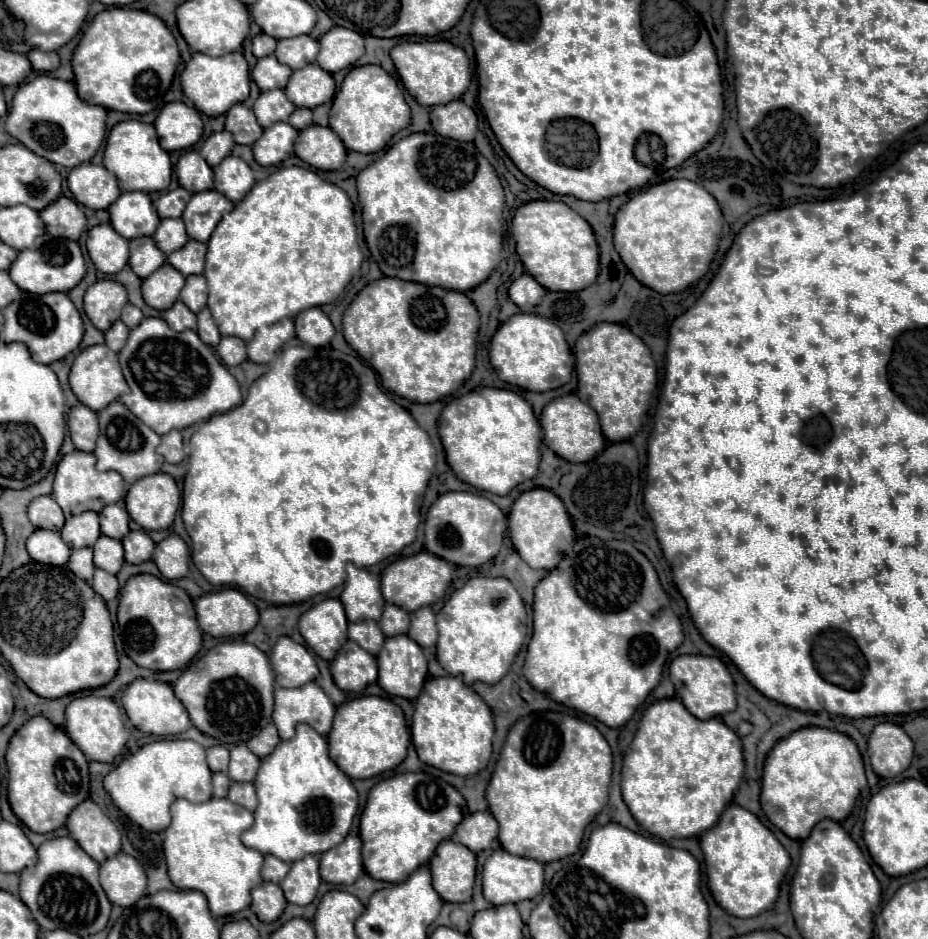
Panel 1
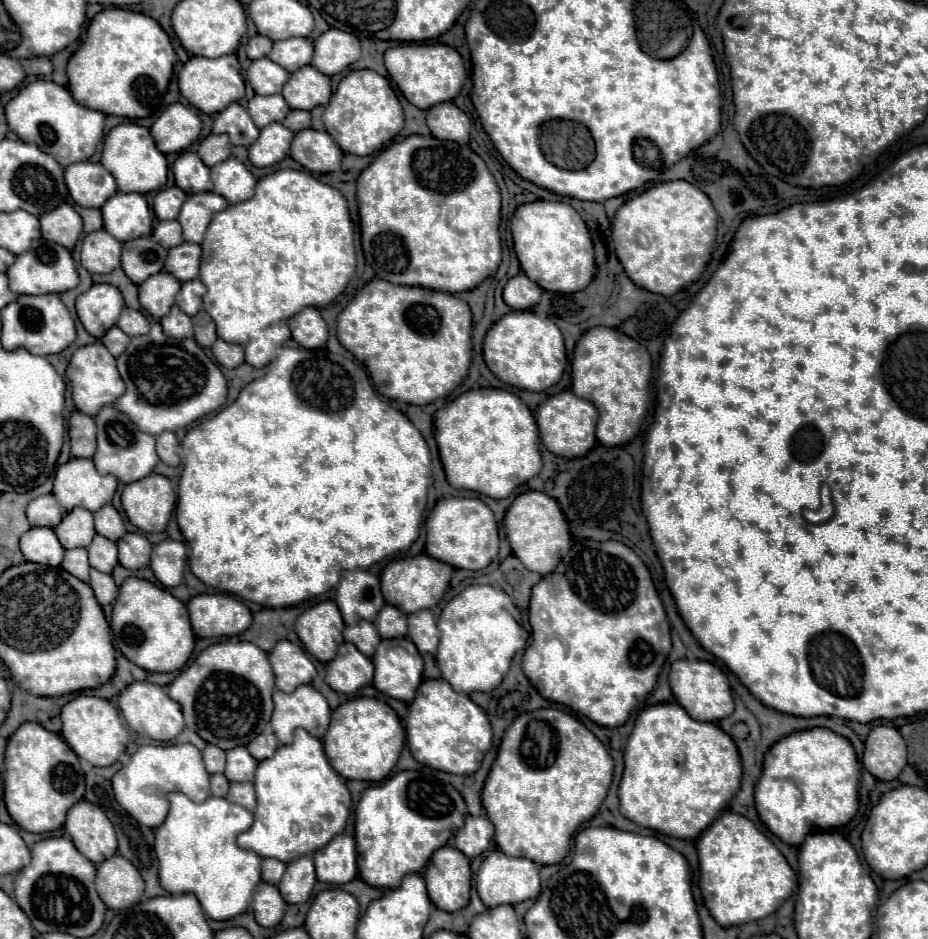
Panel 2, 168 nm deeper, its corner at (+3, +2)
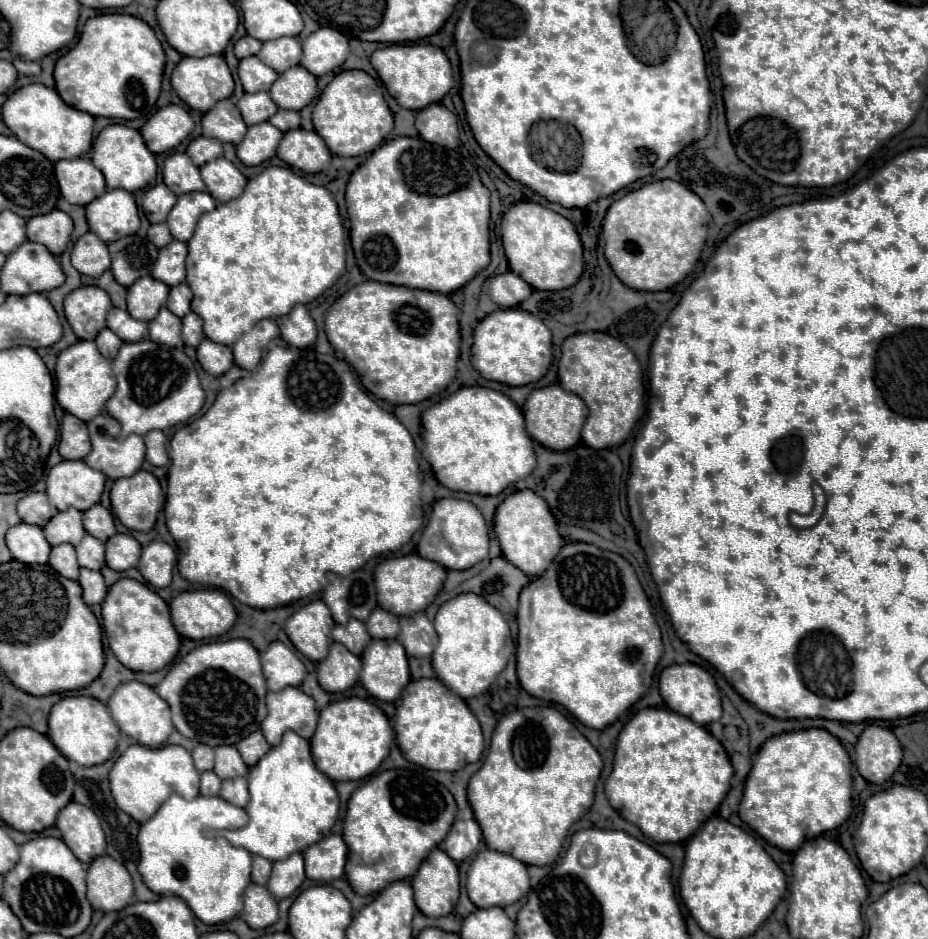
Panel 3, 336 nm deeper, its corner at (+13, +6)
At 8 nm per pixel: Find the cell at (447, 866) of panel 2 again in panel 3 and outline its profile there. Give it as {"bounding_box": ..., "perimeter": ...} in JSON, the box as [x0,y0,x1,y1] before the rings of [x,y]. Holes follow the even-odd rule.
{"bounding_box":[411,848,459,918],"perimeter":[[[439,848],[419,866],[411,880],[417,908],[431,918],[447,916],[459,900],[457,864]]]}

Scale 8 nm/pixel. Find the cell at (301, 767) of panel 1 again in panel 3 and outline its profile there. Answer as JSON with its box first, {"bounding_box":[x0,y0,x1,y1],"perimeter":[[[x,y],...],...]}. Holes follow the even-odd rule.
{"bounding_box":[225,732,339,862],"perimeter":[[[285,732],[281,744],[271,748],[269,754],[249,770],[249,794],[247,826],[225,830],[225,838],[233,846],[269,858],[271,862],[285,860],[289,854],[303,852],[313,842],[319,842],[329,834],[339,816],[339,796],[333,782],[315,768],[309,742],[295,732]]]}

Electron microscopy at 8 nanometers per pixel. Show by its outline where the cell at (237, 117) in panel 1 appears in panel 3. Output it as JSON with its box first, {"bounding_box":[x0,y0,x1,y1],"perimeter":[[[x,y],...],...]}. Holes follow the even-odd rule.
{"bounding_box":[203,100,247,144],"perimeter":[[[221,100],[203,116],[203,136],[219,142],[239,144],[247,134],[247,126],[231,100]]]}

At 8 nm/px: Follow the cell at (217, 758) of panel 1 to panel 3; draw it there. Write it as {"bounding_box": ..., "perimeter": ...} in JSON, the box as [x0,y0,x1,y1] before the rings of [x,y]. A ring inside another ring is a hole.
{"bounding_box":[193,744,213,772],"perimeter":[[[197,744],[193,750],[193,760],[195,760],[195,768],[199,772],[207,772],[213,770],[213,748],[205,746],[205,744]]]}

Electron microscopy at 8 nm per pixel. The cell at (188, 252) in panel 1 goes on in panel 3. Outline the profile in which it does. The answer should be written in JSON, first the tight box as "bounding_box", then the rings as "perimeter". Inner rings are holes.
{"bounding_box":[151,240,187,286],"perimeter":[[[173,240],[169,246],[159,250],[159,258],[153,266],[151,276],[159,282],[165,282],[167,286],[177,286],[177,282],[185,280],[185,258],[187,258],[187,246],[185,242]]]}

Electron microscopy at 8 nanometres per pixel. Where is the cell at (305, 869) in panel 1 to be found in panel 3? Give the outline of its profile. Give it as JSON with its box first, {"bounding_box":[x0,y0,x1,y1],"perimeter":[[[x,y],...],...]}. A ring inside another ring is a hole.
{"bounding_box":[269,854,305,900],"perimeter":[[[291,854],[287,860],[279,860],[273,864],[273,872],[269,878],[269,892],[281,900],[291,896],[305,880],[305,870],[303,870],[303,856],[301,854]]]}

